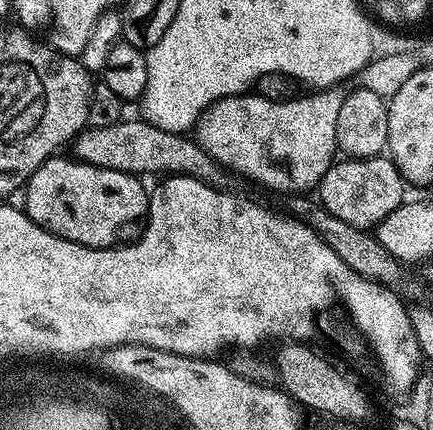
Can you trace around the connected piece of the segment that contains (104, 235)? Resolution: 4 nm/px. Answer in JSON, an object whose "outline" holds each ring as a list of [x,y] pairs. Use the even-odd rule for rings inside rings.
{"outline":[[[53,155],[32,172],[23,186],[24,202],[22,208],[35,225],[82,243],[91,249],[106,249],[121,240],[120,232],[131,221],[136,221],[148,212],[149,190],[139,176],[110,171],[106,167],[87,165],[71,156]],[[120,237],[120,238],[119,238]]]}

